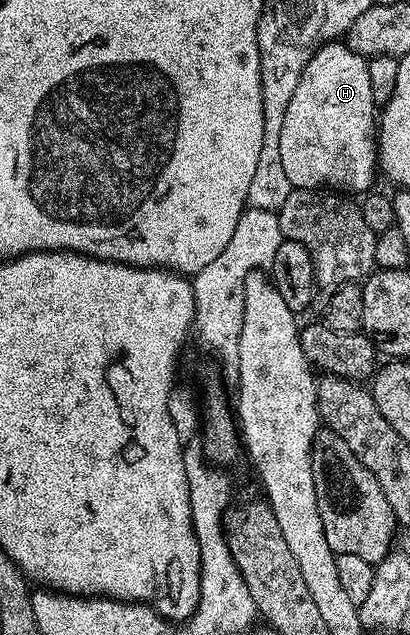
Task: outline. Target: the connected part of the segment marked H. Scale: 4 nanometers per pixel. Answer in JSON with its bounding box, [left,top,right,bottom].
[275,40,378,192]

